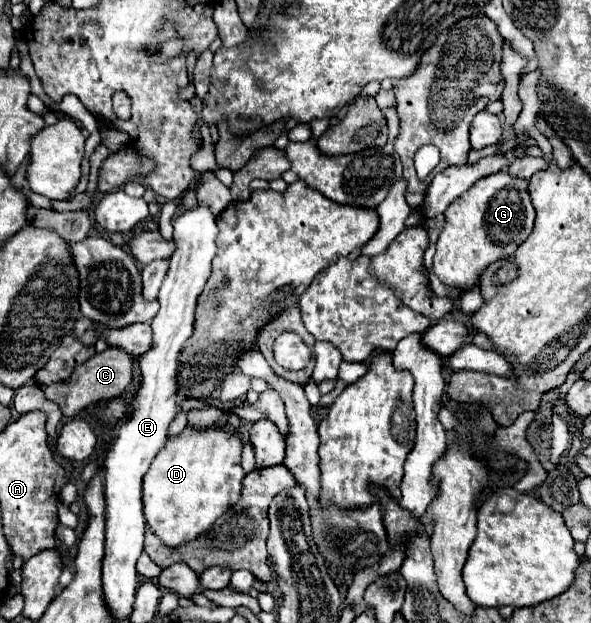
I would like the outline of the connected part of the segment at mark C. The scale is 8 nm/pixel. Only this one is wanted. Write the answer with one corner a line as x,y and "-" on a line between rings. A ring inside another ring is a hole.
108,348
102,354
94,354
90,360
80,364
68,380
42,386
42,392
46,394
48,400
58,404
64,416
72,418
92,402
118,396
130,384
130,380
132,380
132,356
126,354
122,348

